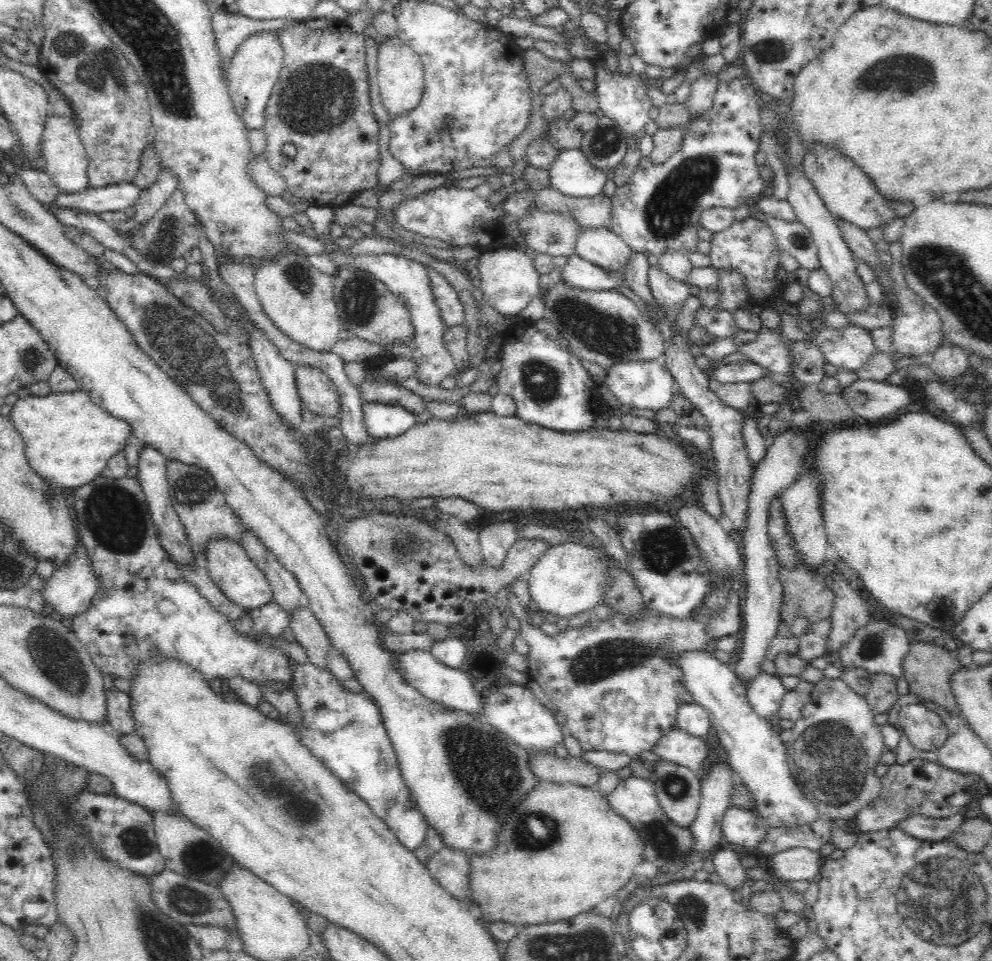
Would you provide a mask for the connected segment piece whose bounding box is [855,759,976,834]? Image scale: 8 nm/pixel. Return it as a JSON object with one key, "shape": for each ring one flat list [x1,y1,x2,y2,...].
{"shape":[[912,759,906,764,894,764,881,778,881,791,878,800,866,806,860,814,855,816,857,831,860,834,890,830,900,821,910,816,924,818,947,818,966,807,976,796,974,776,956,772,940,764,924,759]]}

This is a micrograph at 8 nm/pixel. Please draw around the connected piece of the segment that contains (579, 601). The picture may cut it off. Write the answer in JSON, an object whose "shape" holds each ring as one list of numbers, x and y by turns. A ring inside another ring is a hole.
{"shape":[[577,542,552,545,533,564,526,579,530,599,535,600,541,614,551,612,556,618,569,618,574,614,592,610,605,604,604,589,611,583,608,556,599,547]]}

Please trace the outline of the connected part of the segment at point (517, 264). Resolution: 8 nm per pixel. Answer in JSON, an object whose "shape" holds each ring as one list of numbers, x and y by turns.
{"shape":[[499,248,481,252,477,268,481,289,484,292,484,302,504,317,518,315,540,292,539,278,541,276,534,268,533,259,516,249]]}

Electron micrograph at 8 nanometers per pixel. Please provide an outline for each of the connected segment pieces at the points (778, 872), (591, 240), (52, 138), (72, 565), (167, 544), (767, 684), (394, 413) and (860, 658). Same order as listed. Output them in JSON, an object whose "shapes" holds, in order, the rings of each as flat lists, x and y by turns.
{"shapes":[[[790,848,772,856,772,875,784,880,812,880,819,876,822,865,819,851,808,848]],[[602,227,597,229,587,228,583,231,579,231,576,237,576,253,580,258,582,258,582,260,588,261,596,265,596,267,600,267,610,273,620,273,620,275,622,275,622,279,624,279,624,284,627,286,627,283,625,282,625,268,628,264,630,255,632,254,632,250,611,229,606,229,606,227]],[[50,114,43,132,41,152,41,165,60,193,79,193,90,187,87,173,89,162,72,118]],[[76,550,72,560,58,564,41,590,61,616,72,618,89,608,99,589,99,580,85,550]],[[145,444,142,445,140,452,138,452,136,481,138,481,138,485,140,485,142,493,144,493,150,521,154,523,154,527,156,527,156,536,160,544,162,544,164,550,175,562,188,564,188,562,194,562,194,553,192,553,190,543,188,543,188,539,186,539,184,525,180,523,180,519,178,519,178,515,176,515,176,511,174,511,174,507,172,507,169,499,166,463,167,458,159,450]],[[762,672,747,686,746,699,756,715,770,721,778,715,786,691,780,676]],[[363,403,361,409,364,427,372,439,398,438,415,426,415,414,400,405]],[[872,619,868,624,859,628,858,632,838,652,837,665,841,668,862,668,875,675,890,675,898,680,903,676,903,660,907,657,910,640,906,632,892,626,890,622,881,619]]]}

